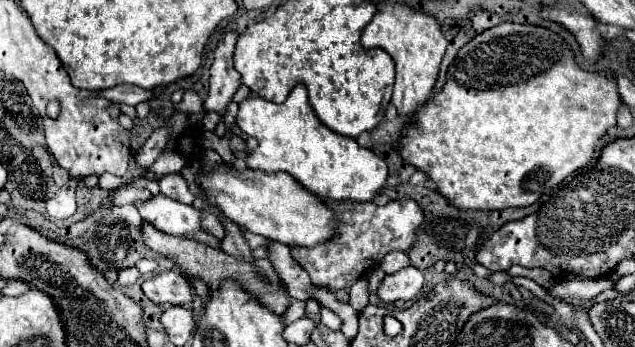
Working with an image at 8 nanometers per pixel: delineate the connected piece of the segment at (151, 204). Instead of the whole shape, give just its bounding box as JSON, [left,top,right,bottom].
[137,195,205,237]

